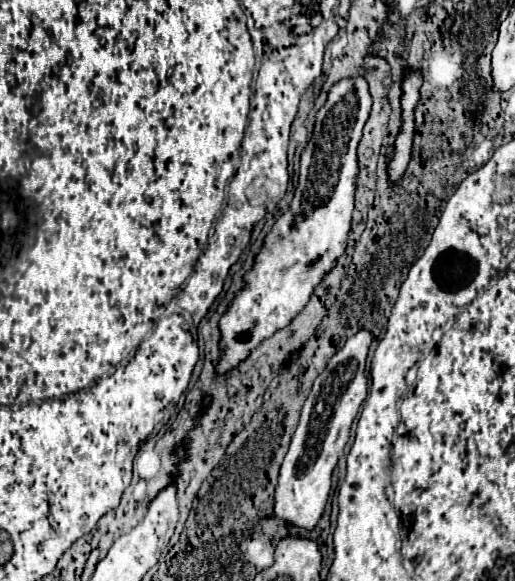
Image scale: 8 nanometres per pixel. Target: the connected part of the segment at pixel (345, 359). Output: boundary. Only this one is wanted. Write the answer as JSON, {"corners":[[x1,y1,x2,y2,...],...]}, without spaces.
{"corners":[[359,330,347,340,347,344,329,360,325,372,321,372,301,408,299,426,291,438,289,452,281,464,273,512,289,526,313,530,323,516,325,504,331,492,331,472,349,440,351,424,367,396,365,360,371,344,371,334]]}

